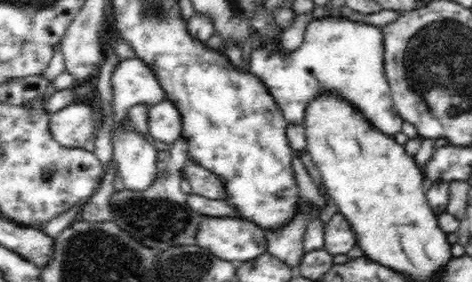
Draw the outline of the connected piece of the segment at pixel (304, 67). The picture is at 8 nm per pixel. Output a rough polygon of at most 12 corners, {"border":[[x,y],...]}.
{"border":[[345,17],[312,20],[303,45],[251,55],[288,124],[322,91],[381,133],[401,133],[384,35]]}

